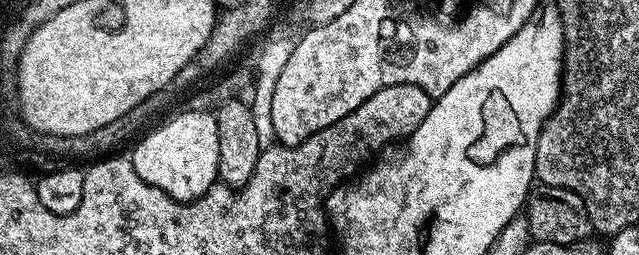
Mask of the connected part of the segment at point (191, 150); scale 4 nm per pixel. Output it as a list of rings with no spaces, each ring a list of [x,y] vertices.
[[[183,111],[153,132],[145,131],[135,141],[136,149],[130,152],[130,159],[134,170],[138,170],[138,178],[150,182],[150,186],[158,186],[170,198],[187,202],[205,196],[217,183],[218,126],[211,111]]]

